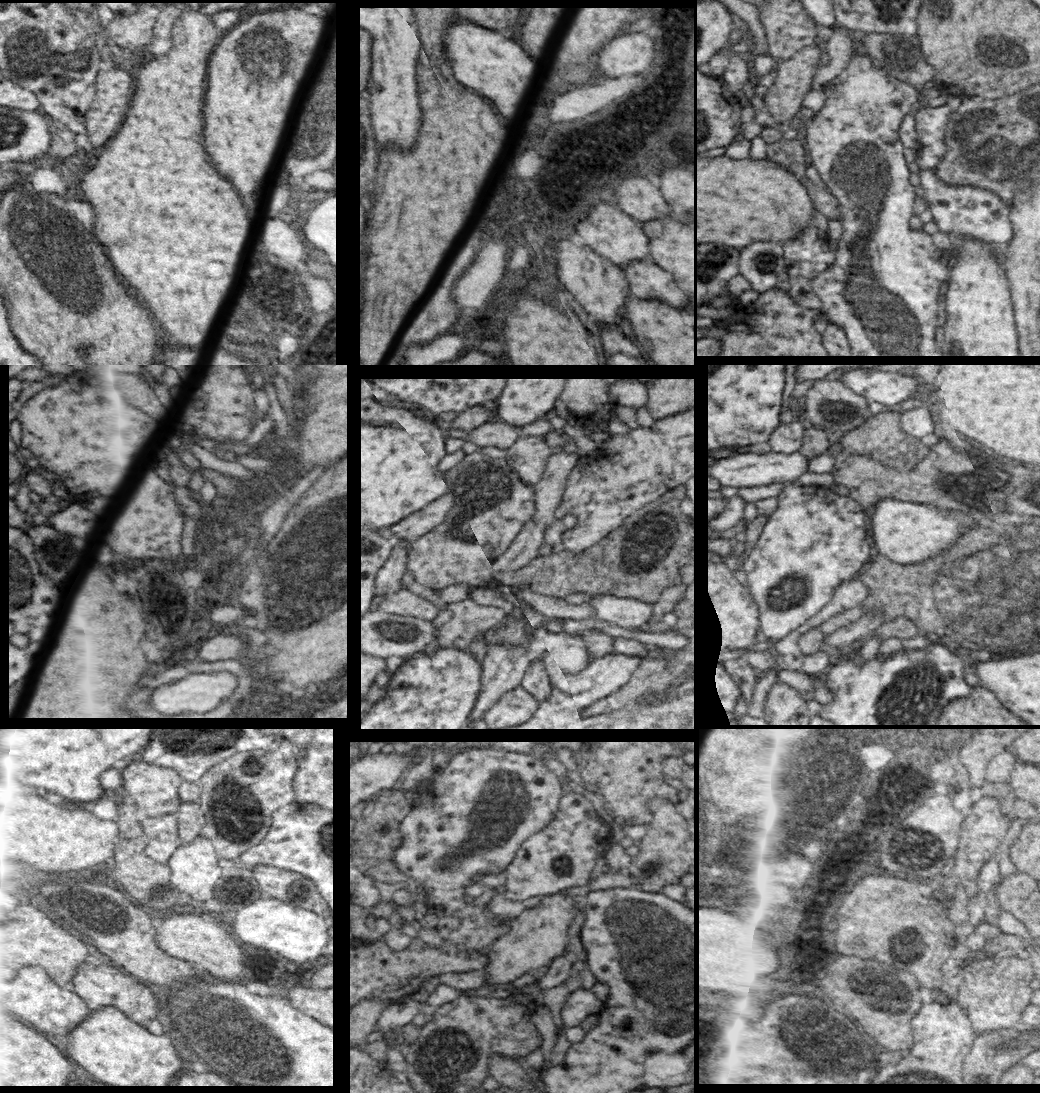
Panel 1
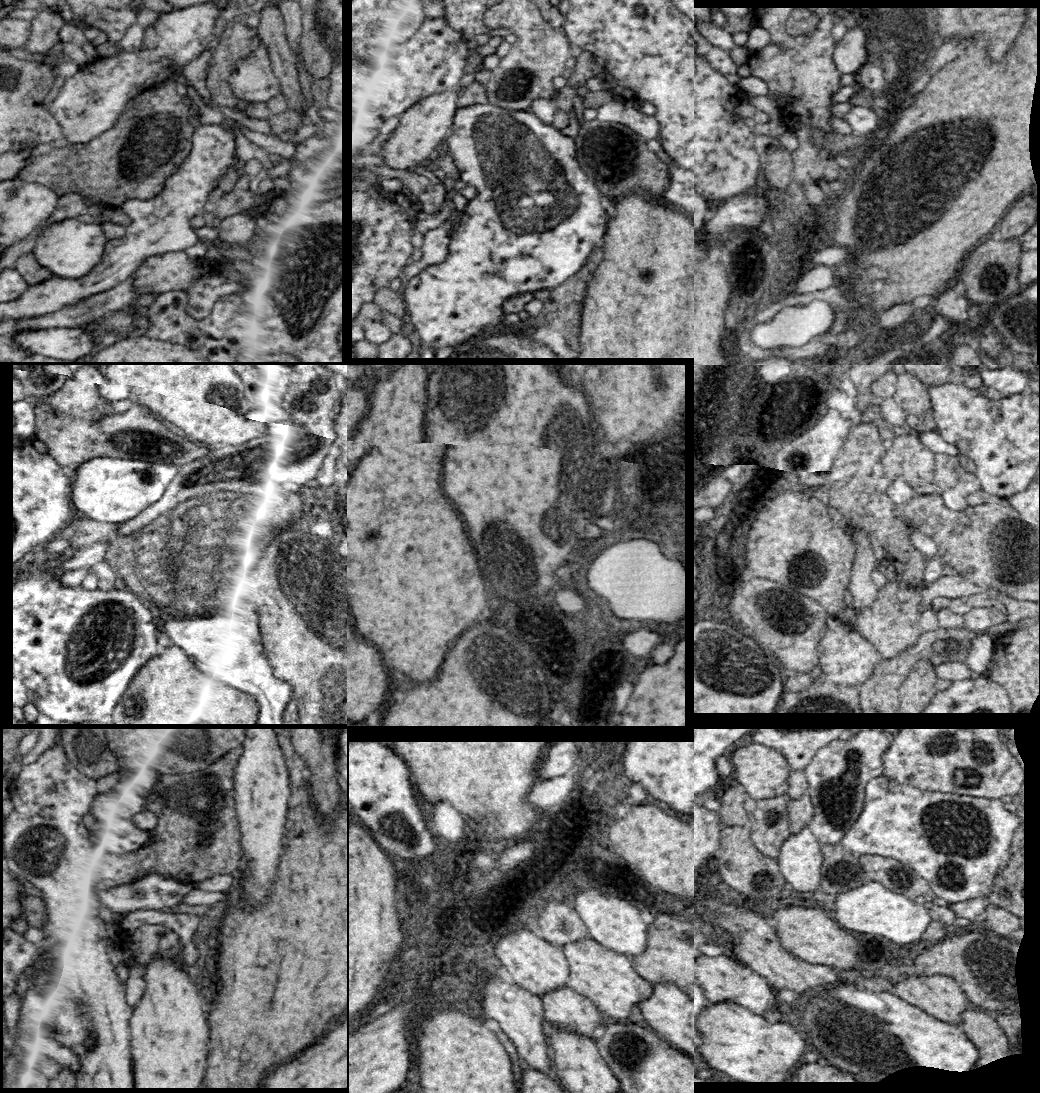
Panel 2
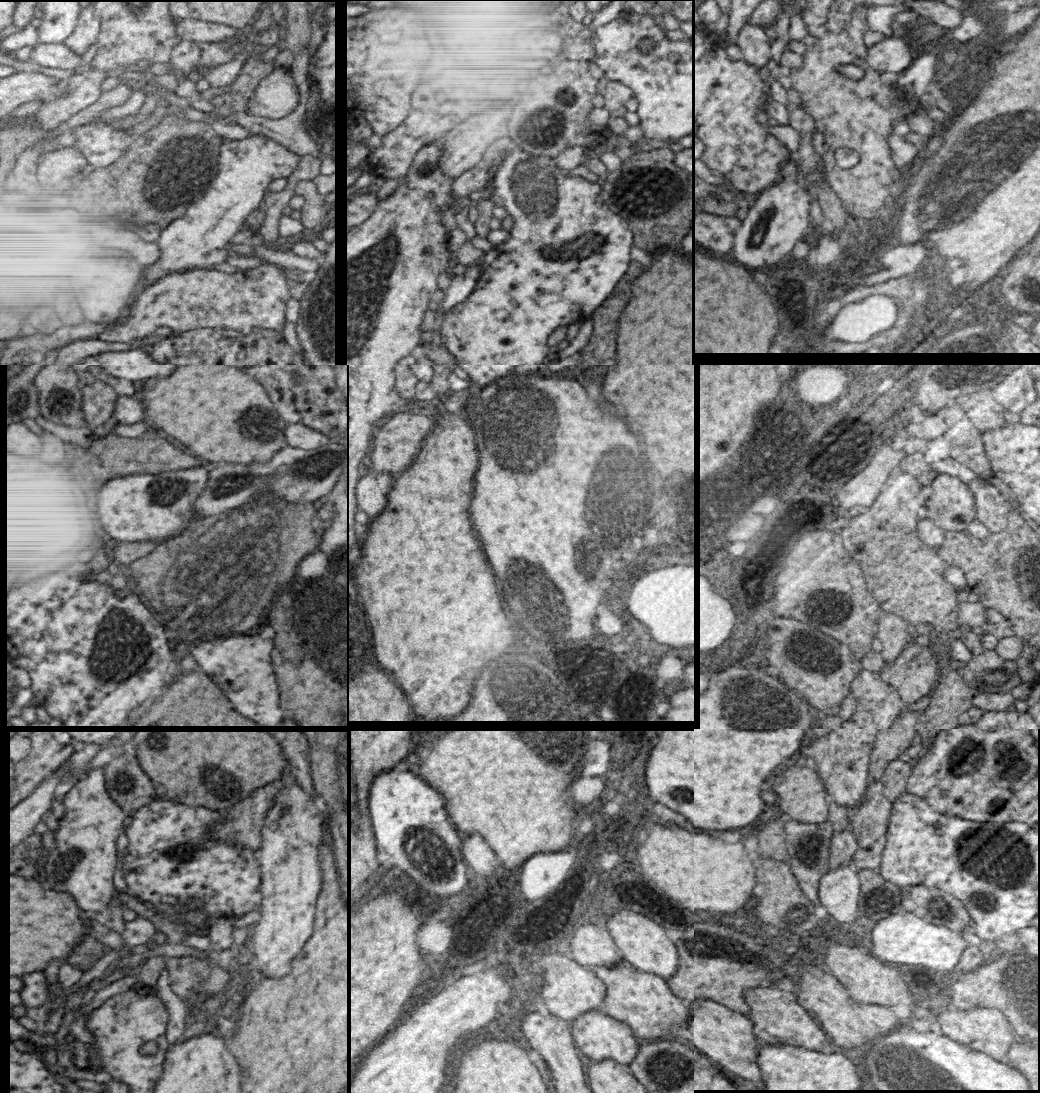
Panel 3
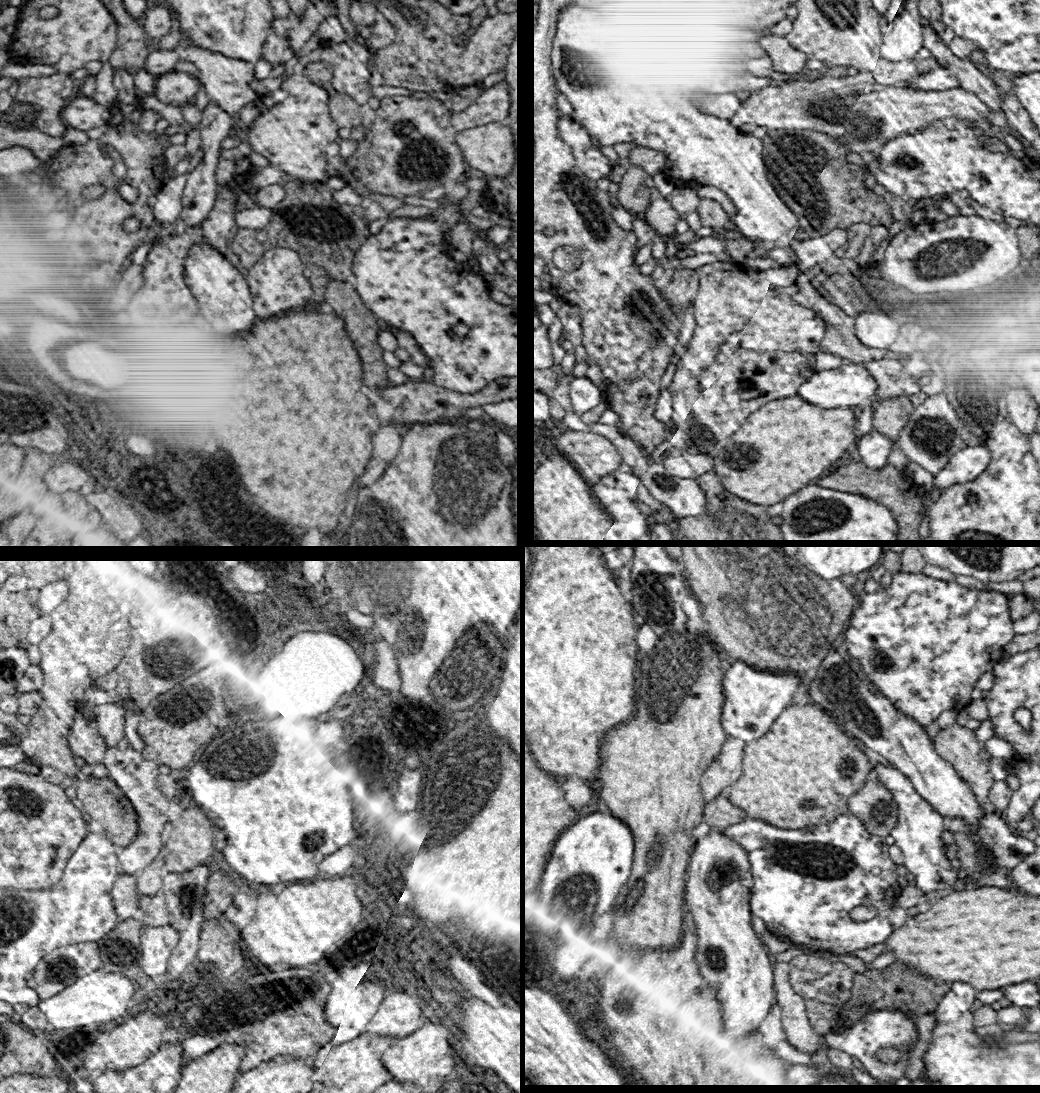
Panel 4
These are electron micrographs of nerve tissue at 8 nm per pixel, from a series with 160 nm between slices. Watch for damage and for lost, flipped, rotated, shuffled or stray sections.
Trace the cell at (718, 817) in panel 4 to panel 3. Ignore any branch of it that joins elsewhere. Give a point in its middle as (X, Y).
(246, 821)

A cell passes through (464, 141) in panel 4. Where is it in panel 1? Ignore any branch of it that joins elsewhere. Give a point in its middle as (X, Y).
(540, 935)

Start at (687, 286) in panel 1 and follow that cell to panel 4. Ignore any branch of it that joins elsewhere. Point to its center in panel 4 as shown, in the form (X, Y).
(346, 1075)

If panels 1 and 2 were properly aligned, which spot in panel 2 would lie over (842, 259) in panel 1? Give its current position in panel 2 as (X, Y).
(23, 947)

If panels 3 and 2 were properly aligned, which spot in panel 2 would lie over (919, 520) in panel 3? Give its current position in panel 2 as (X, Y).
(899, 487)

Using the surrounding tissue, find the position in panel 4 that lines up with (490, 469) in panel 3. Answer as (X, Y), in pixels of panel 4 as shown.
(505, 499)

